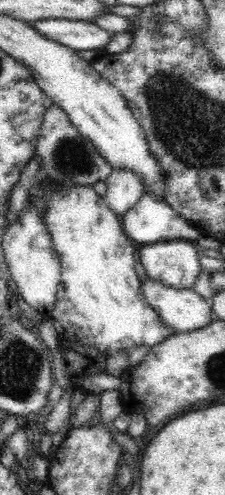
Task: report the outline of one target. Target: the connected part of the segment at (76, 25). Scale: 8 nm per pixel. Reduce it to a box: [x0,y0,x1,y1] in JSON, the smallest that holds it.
[31,19,114,50]

